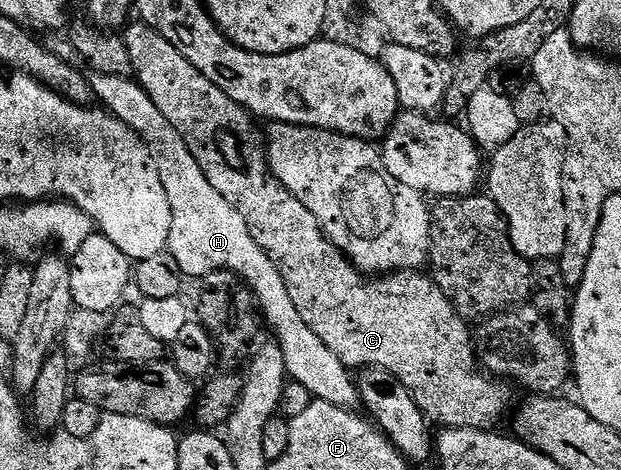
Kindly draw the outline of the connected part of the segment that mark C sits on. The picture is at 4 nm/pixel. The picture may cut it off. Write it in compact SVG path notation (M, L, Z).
M131 22L124 29L124 39L128 46L130 68L138 84L148 94L148 98L152 98L152 102L156 102L160 114L164 114L164 118L168 118L168 122L172 122L176 134L180 134L180 138L184 138L188 150L192 150L192 154L200 162L208 182L212 182L212 186L216 186L218 193L234 207L240 214L240 218L244 218L244 222L248 222L248 230L252 234L252 238L256 238L259 246L269 254L275 266L282 271L284 286L288 286L288 294L292 294L292 302L296 302L296 310L300 310L300 318L304 318L304 322L308 322L308 326L320 338L320 342L324 342L324 346L328 346L328 350L332 350L332 354L336 354L336 358L340 358L340 362L344 362L347 368L351 370L383 368L392 374L396 374L396 378L400 378L400 382L404 382L404 386L408 386L412 398L416 398L416 406L420 406L420 410L426 415L426 419L430 421L431 425L441 426L442 428L497 429L499 427L498 423L505 418L506 411L508 411L507 416L511 411L510 403L514 400L513 390L515 391L515 389L509 383L499 382L497 379L491 378L480 367L480 361L476 355L476 340L472 335L471 325L466 317L461 316L455 310L450 299L444 294L444 290L440 290L440 286L434 281L433 275L422 270L407 270L405 272L392 272L383 275L381 278L375 278L373 275L358 271L346 255L326 236L326 232L312 214L312 210L308 210L308 206L304 206L304 202L300 202L300 198L292 195L274 176L274 171L270 168L270 158L266 155L264 136L263 133L262 136L258 133L257 126L259 127L259 125L256 123L255 117L251 116L246 109L236 102L232 102L232 98L228 98L228 94L224 94L224 90L220 90L220 86L212 86L212 82L208 82L208 78L204 78L204 74L200 74L200 70L196 70L196 66L192 66L192 62L188 62L188 58L184 58L184 54L180 54L180 50L176 50L176 46L172 46L172 42L168 42L168 38L164 38L156 29L149 28L147 24L141 22Z

